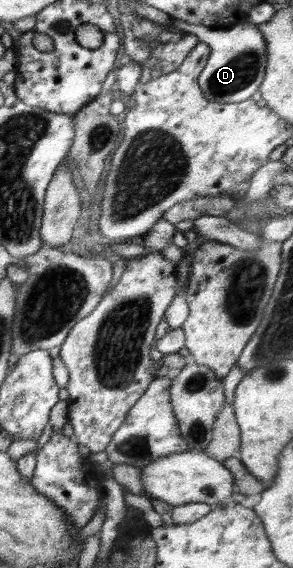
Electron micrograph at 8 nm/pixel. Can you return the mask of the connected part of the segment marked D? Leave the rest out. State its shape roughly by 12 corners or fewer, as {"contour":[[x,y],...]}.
{"contour":[[170,17],[209,46],[205,99],[232,104],[259,89],[267,42],[257,24],[210,28]]}

